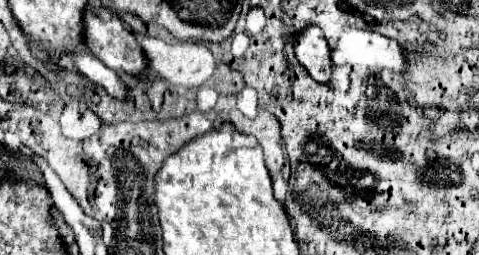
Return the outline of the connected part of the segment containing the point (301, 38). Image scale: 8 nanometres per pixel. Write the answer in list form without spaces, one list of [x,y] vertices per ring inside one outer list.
[[[310,26],[294,40],[294,50],[298,62],[308,70],[308,74],[320,82],[330,82],[332,76],[332,48],[328,46],[328,40],[324,38],[324,32],[320,28]]]

